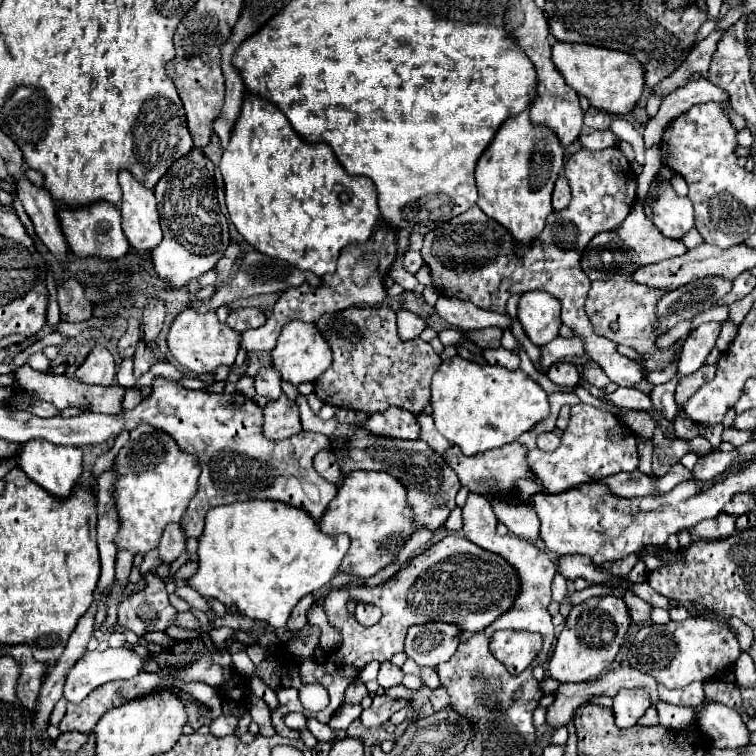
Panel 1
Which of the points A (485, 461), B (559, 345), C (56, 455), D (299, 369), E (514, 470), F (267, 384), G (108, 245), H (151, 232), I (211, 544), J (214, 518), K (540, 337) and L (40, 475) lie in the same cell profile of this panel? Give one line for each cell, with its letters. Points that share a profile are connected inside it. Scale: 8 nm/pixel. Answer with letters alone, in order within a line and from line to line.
A E
B
C L
D
F
G
H
I J
K

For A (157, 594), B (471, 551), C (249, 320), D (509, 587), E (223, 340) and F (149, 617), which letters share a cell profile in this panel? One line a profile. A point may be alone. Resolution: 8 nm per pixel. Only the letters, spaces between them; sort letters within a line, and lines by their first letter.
A F
B D
C
E

